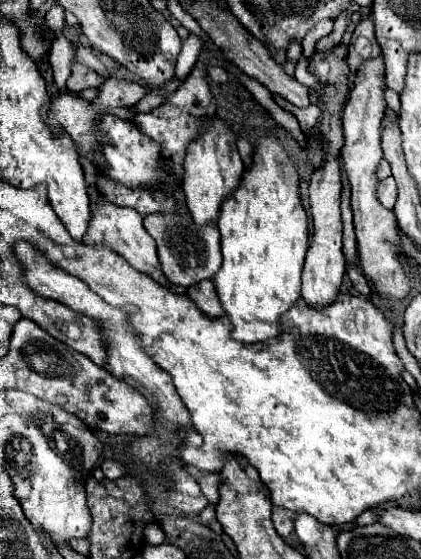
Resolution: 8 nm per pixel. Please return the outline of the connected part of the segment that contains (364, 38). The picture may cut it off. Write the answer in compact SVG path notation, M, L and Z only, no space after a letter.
M368 16L366 20L362 20L354 34L352 40L348 44L348 64L350 66L350 89L354 88L354 80L356 80L356 71L364 60L377 57L382 54L376 36L374 36L374 24L372 18Z

